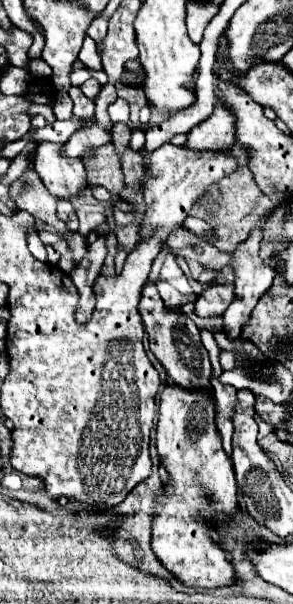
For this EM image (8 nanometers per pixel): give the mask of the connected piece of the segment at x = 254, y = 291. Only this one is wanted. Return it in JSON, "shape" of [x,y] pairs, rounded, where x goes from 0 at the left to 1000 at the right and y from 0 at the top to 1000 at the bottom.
{"shape":[[[860,379],[860,389],[853,389],[840,399],[826,399],[826,402],[799,412],[799,419],[785,422],[785,425],[792,425],[792,435],[799,435],[799,449],[805,449],[805,465],[799,465],[799,472],[805,472],[805,495],[799,495],[792,505],[765,515],[765,538],[758,538],[758,545],[765,545],[792,561],[819,555],[826,541],[840,538],[840,531],[846,531],[846,525],[853,525],[853,515],[874,508],[881,495],[922,478],[928,462],[935,462],[935,455],[942,455],[935,445],[928,445],[922,439],[908,439],[908,435],[894,432],[894,425],[887,425],[887,399],[894,399],[894,379]]]}

